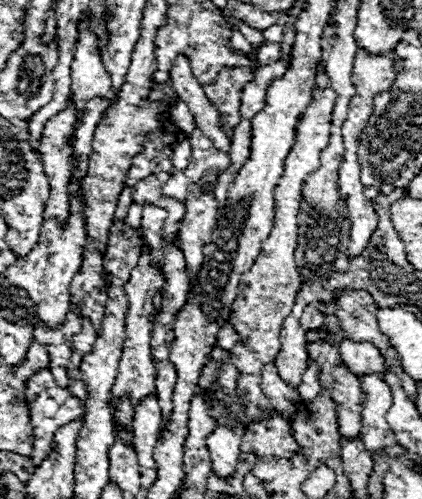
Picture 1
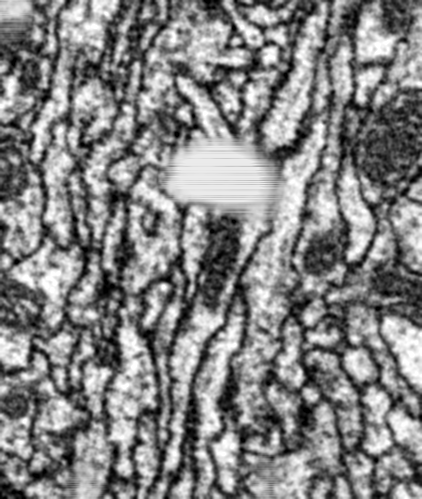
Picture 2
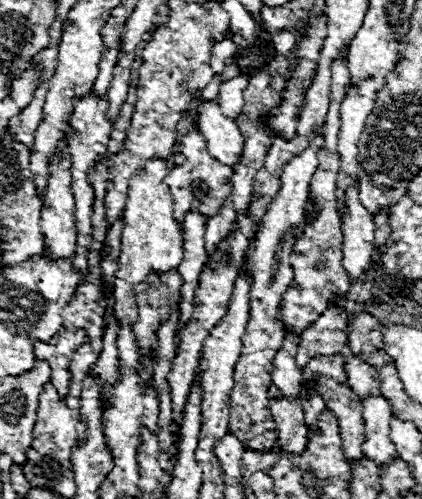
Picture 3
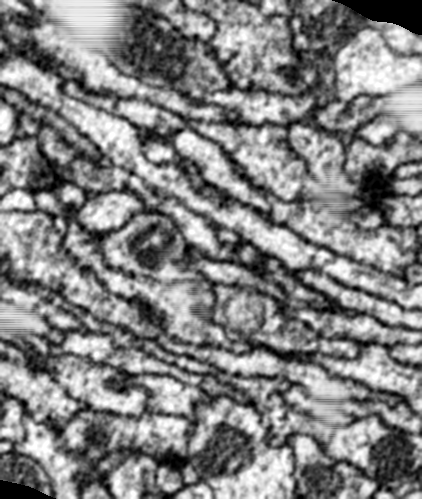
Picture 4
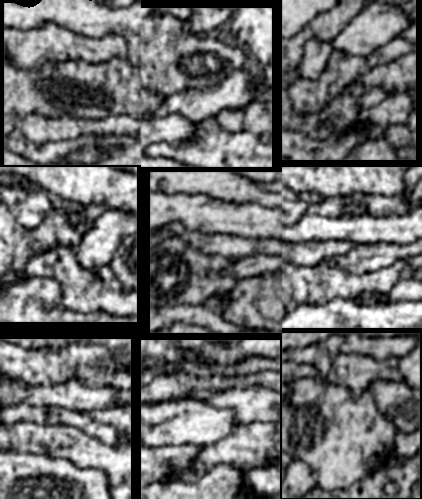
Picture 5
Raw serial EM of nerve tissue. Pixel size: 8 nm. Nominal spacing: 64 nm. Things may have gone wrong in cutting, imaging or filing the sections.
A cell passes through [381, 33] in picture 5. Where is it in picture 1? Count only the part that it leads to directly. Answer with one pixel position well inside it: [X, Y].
[376, 395]

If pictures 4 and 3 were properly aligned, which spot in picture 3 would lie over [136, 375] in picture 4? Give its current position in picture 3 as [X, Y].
[72, 203]

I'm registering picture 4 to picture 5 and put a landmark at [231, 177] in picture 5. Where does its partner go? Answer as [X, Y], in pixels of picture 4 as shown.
[253, 183]

